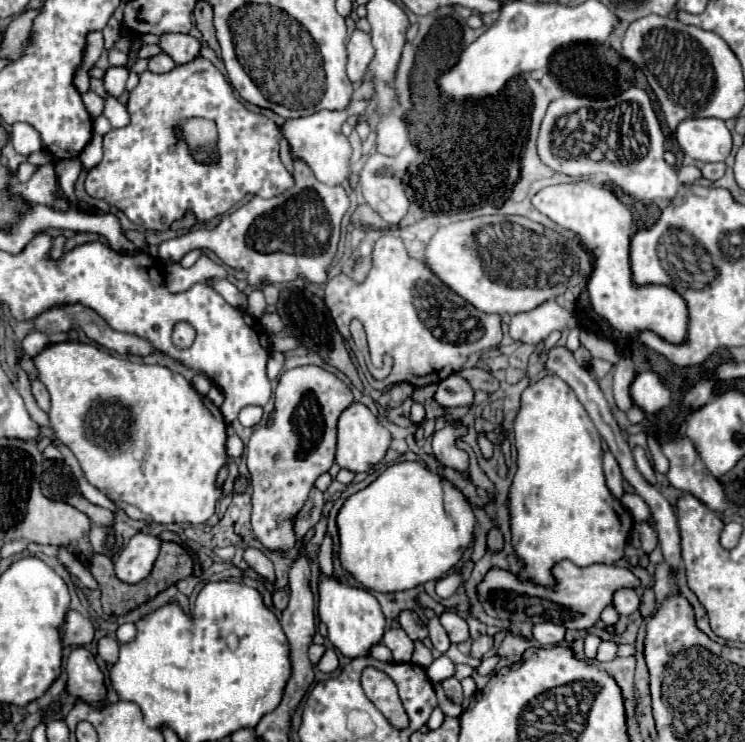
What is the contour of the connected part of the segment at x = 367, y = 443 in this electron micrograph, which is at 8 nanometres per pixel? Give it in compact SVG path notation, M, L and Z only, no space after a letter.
M355 402L347 410L343 410L343 414L339 416L335 462L341 468L347 468L351 472L367 472L385 456L385 452L389 450L389 444L391 444L391 434L365 404Z

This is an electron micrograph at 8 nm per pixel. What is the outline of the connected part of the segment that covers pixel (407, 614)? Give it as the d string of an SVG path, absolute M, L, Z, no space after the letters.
M405 610L399 616L399 624L401 628L407 632L407 636L411 640L425 640L427 638L427 626L423 624L423 620L417 616L417 612Z

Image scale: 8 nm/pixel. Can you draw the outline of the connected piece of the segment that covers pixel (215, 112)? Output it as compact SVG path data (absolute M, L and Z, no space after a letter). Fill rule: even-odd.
M205 58L197 60L205 62L205 68L199 72L191 72L191 62L175 66L171 72L155 74L143 72L139 84L129 92L127 112L131 122L125 128L113 128L105 134L103 142L103 160L87 172L85 192L93 198L101 198L121 210L131 222L143 226L145 230L169 230L169 226L179 220L187 208L195 212L199 222L211 220L219 214L225 214L233 204L237 204L247 194L257 194L263 198L273 198L293 188L295 180L285 170L279 160L279 142L281 132L267 116L249 112L239 100L225 80L225 76ZM193 116L205 116L213 120L219 130L217 140L217 162L201 164L195 160L193 152L183 152L183 140L179 134L179 122L185 122Z

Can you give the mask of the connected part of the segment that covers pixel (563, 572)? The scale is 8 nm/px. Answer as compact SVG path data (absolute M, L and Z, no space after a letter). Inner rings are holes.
M569 560L557 562L553 566L555 586L539 586L531 580L521 580L519 574L503 568L491 568L485 578L477 586L477 600L481 602L483 610L499 620L511 622L553 622L571 630L589 630L601 616L601 610L611 604L613 592L617 588L639 586L639 580L627 568L607 566L607 564L593 564L587 568L579 568Z

